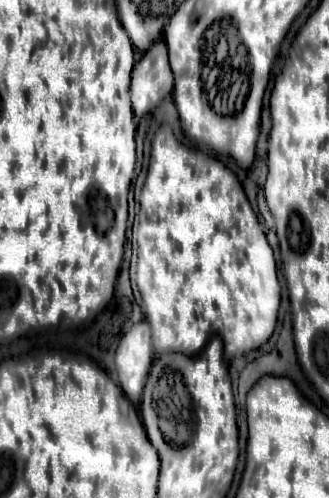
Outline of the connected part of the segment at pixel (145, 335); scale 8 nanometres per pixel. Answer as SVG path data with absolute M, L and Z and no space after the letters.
M142 321L122 337L114 357L120 387L136 407L140 405L142 385L146 385L146 377L150 373L152 361L154 361L152 333L150 333L150 325Z

